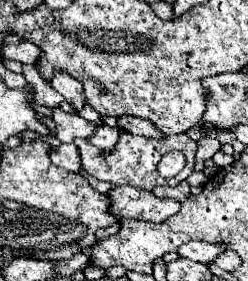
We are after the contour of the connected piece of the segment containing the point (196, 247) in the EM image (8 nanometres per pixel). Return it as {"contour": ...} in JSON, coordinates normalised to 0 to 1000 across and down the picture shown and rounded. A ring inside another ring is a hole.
{"contour":[[[762,858],[722,879],[730,915],[754,915],[754,922],[802,929],[802,936],[851,936],[883,900],[891,900],[883,872],[851,872],[851,865],[819,865],[819,858]]]}

